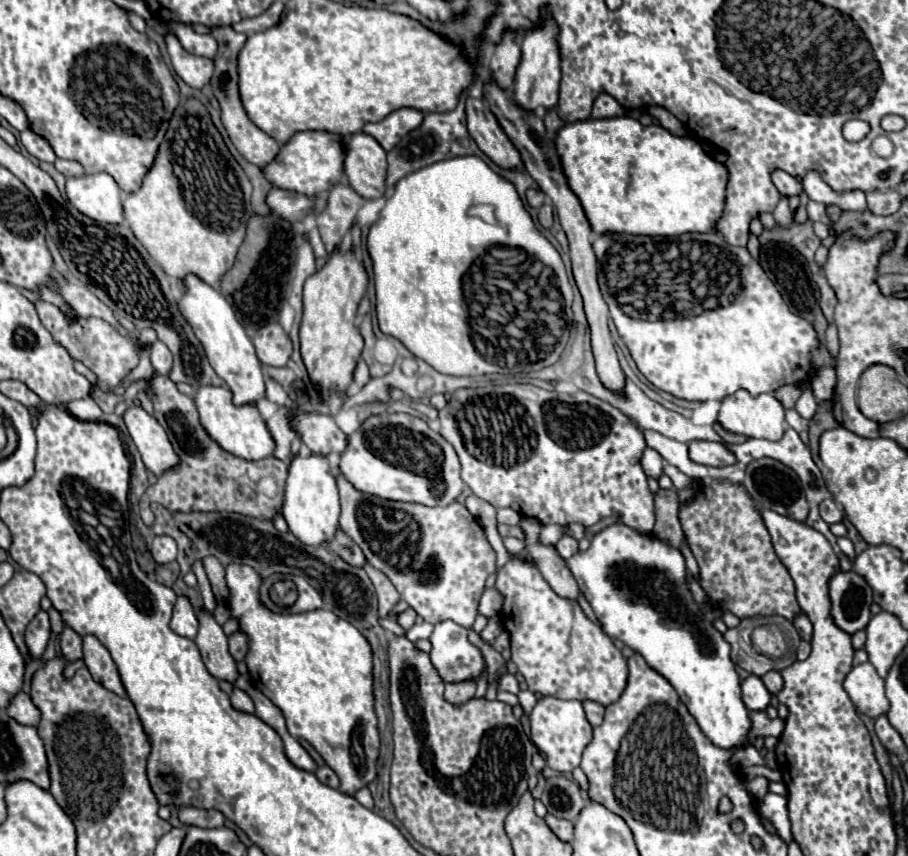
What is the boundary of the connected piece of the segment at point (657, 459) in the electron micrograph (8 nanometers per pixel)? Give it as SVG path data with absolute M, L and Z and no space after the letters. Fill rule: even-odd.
M650 447L644 449L642 459L640 459L640 465L642 465L642 469L644 469L644 473L646 473L648 477L658 479L658 477L662 475L662 457L660 457L660 453L656 453L656 451L650 449Z

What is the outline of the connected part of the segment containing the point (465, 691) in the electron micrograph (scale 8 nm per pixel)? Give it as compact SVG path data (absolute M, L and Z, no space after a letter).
M470 677L470 679L466 679L466 681L448 683L444 697L446 697L450 703L464 703L464 699L474 697L474 693L476 693L476 679Z

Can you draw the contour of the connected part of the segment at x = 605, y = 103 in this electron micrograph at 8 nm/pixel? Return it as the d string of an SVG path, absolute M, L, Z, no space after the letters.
M598 95L594 109L592 109L592 117L594 119L604 119L604 117L618 117L624 115L624 107L620 103L616 103L616 99L612 99L610 95Z

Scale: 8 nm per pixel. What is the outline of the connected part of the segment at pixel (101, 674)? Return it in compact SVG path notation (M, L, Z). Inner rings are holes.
M84 635L82 637L82 647L84 647L84 663L90 671L90 675L104 685L106 689L114 691L116 695L124 697L124 687L120 683L120 675L118 669L108 653L108 649L94 637L94 635Z

